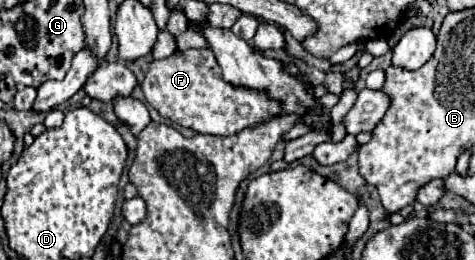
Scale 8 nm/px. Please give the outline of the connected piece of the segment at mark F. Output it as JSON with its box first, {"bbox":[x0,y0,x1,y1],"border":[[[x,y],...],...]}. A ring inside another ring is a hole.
{"bbox":[141,50,277,136],"border":[[[175,50],[169,58],[153,60],[145,80],[141,82],[147,102],[163,116],[179,126],[191,128],[199,134],[229,136],[247,126],[257,126],[277,112],[273,100],[261,100],[257,92],[245,92],[245,88],[233,88],[221,78],[221,68],[211,50]]]}

